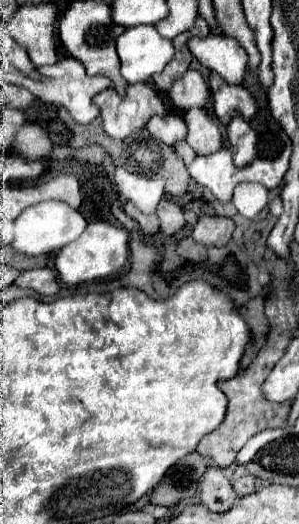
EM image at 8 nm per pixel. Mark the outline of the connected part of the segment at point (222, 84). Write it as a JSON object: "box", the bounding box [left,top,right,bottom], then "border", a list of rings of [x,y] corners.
{"box":[208,71,256,123],"border":[[[214,71],[208,77],[210,95],[212,95],[212,107],[214,115],[220,123],[228,123],[232,119],[232,113],[238,111],[246,121],[250,121],[256,115],[256,101],[242,85],[230,85]]]}

